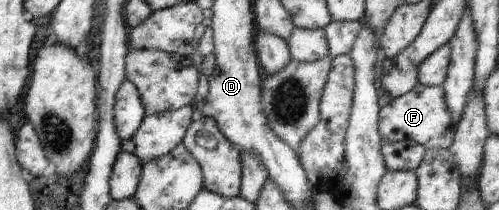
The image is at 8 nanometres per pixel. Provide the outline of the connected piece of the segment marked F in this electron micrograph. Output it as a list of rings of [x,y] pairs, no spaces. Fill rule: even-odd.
[[[418,83],[414,90],[399,96],[396,100],[391,100],[379,110],[378,130],[386,142],[414,140],[427,149],[448,150],[454,142],[456,129],[457,126],[450,116],[450,108],[446,106],[446,96],[442,86],[427,87]]]

